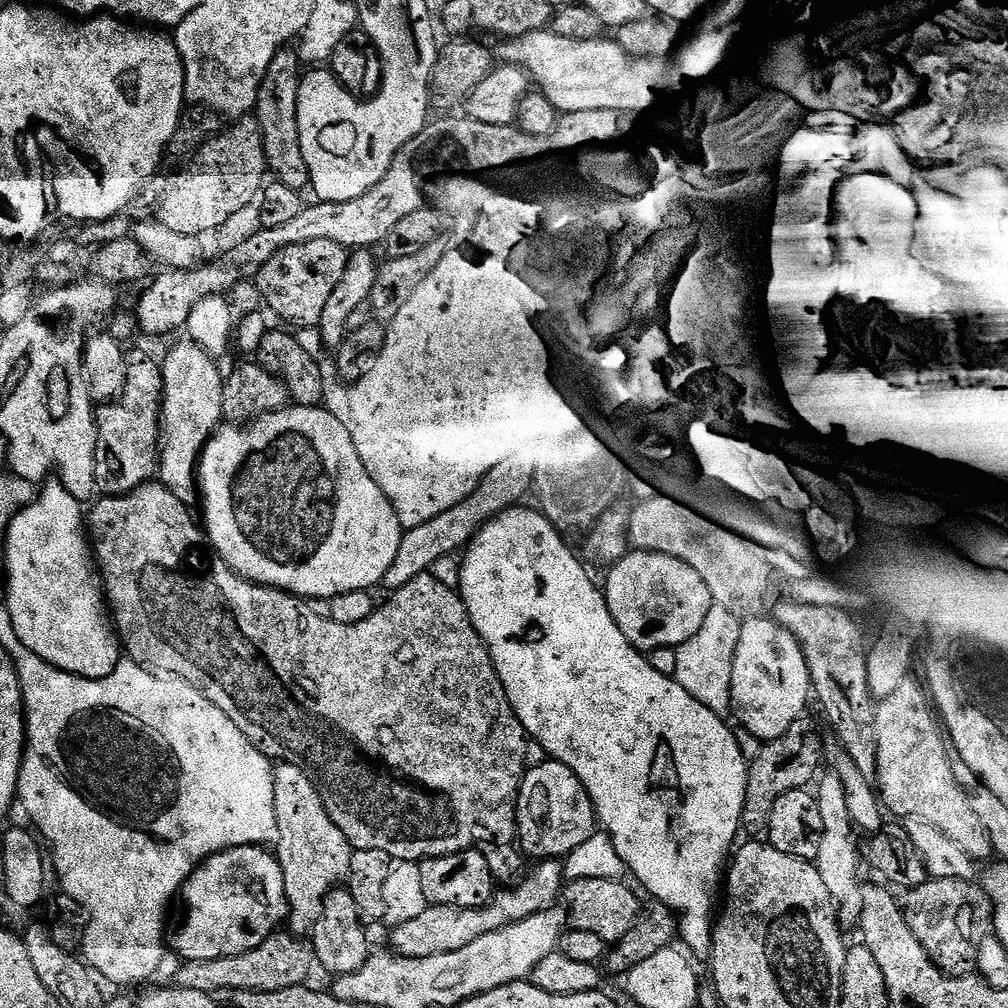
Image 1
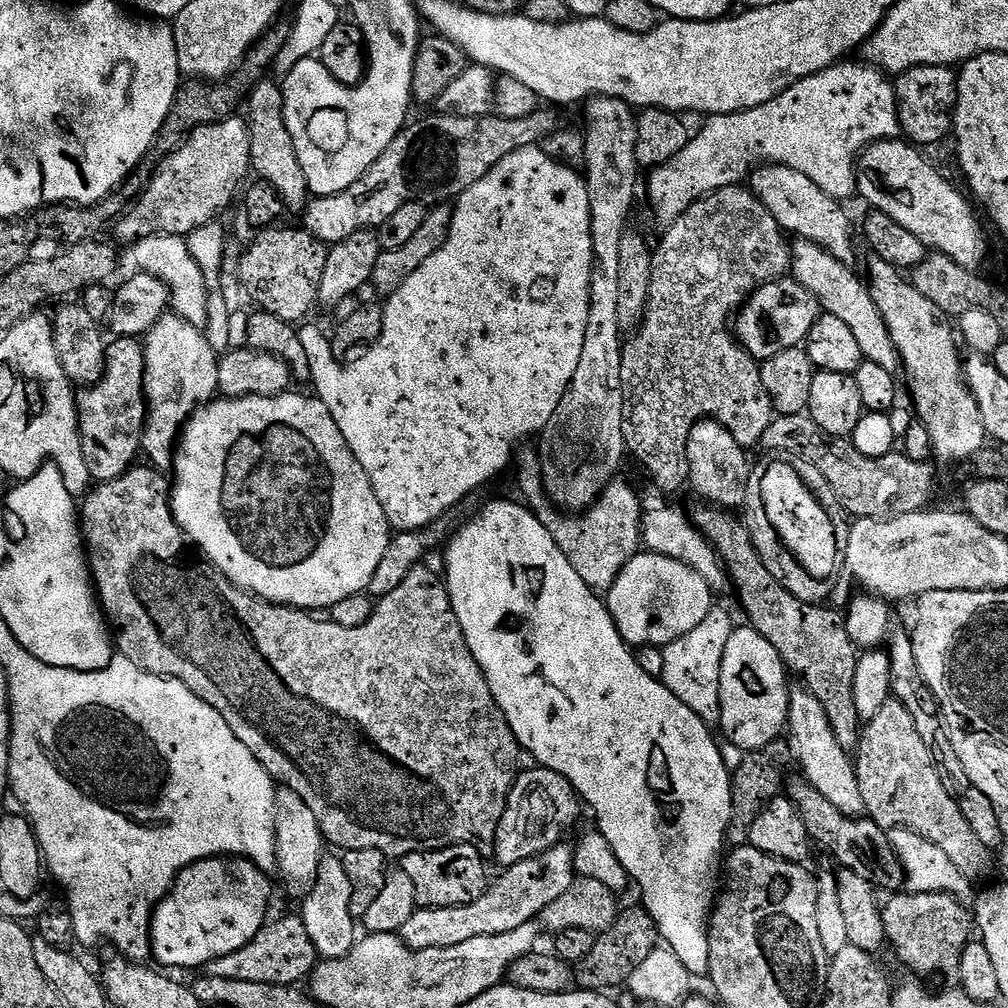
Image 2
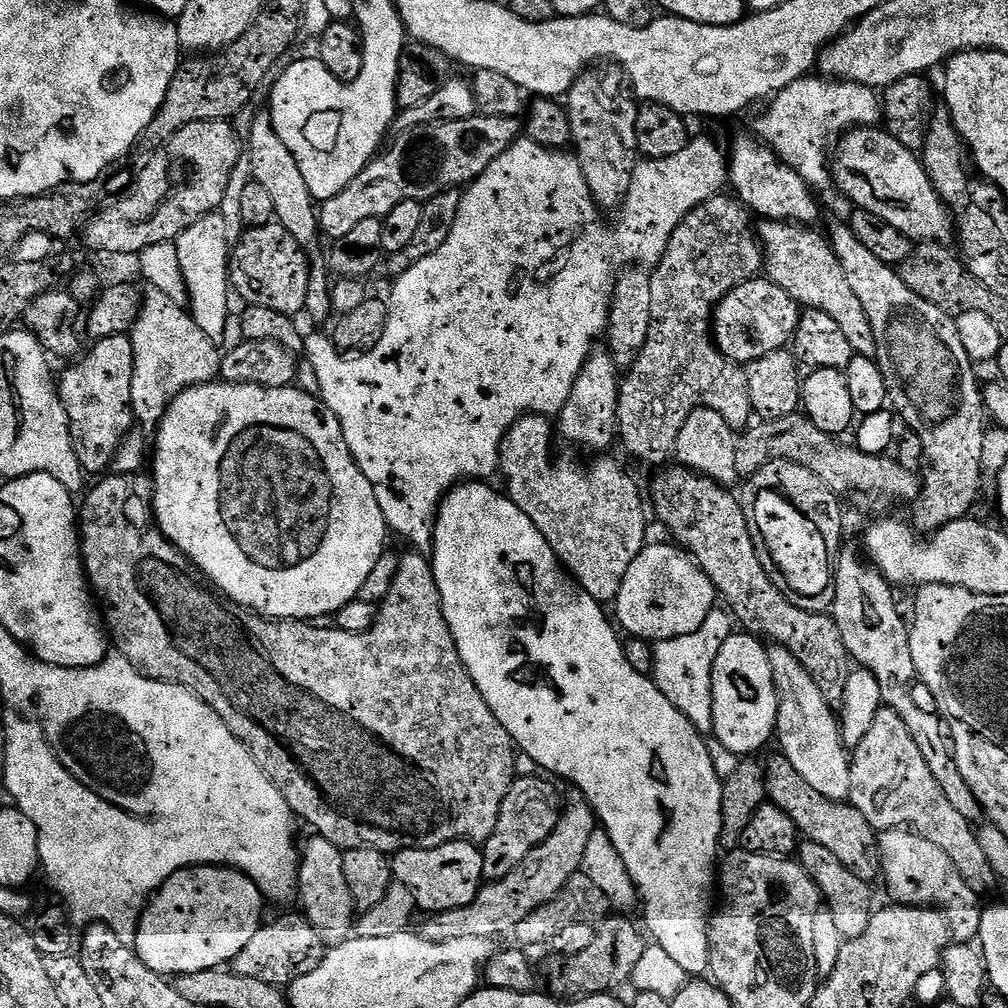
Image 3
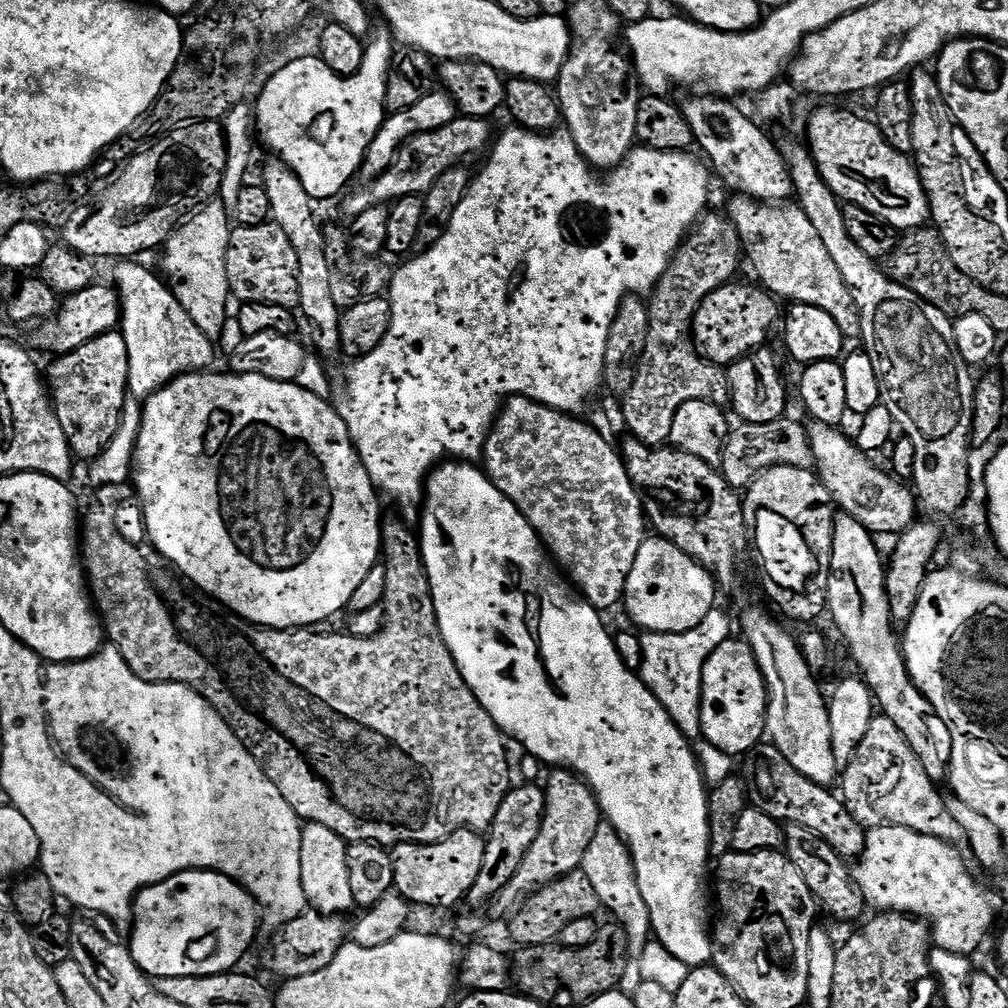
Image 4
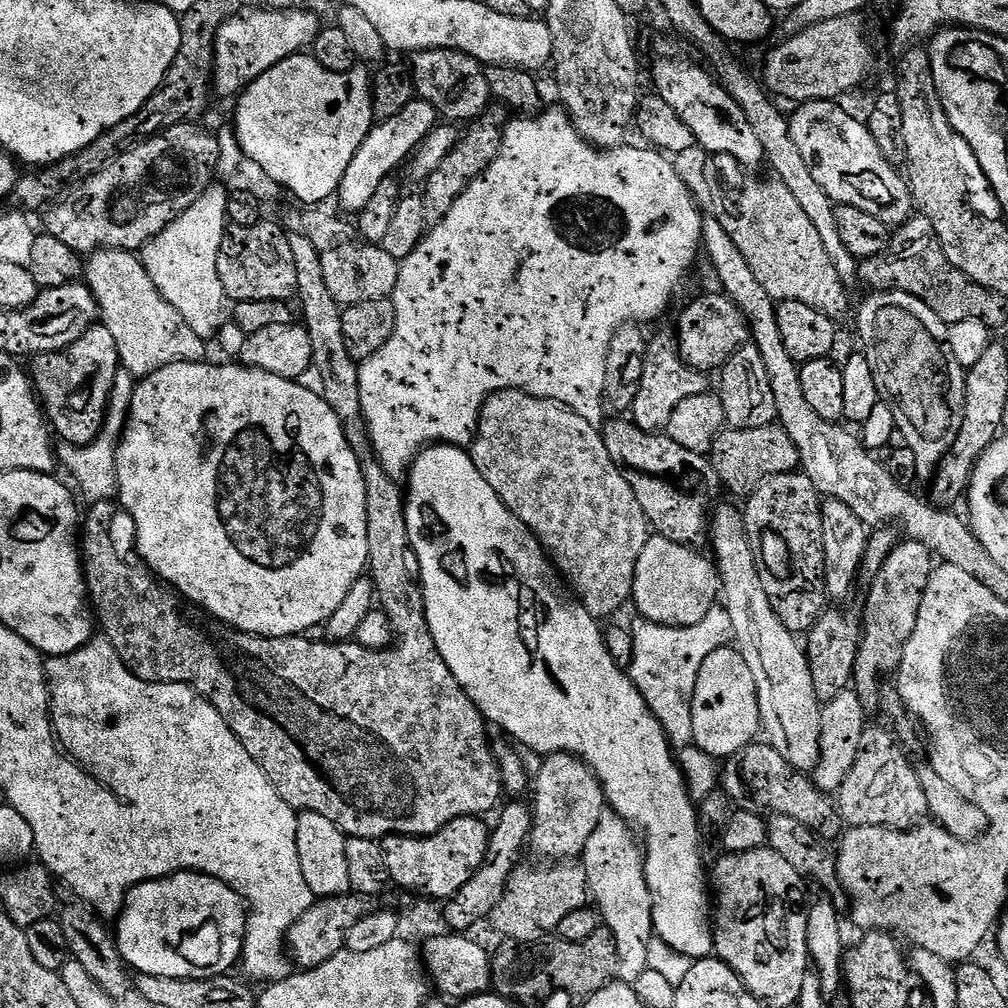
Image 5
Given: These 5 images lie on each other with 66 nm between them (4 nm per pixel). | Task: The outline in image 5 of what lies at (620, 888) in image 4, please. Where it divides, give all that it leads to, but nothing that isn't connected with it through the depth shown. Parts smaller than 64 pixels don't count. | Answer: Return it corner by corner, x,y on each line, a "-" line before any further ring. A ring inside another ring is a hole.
605,810
602,818
598,818
598,827
594,834
590,834
590,842
586,842
582,863
588,879
588,891
595,907
598,909
607,931
611,932
618,946
618,970
616,971
619,983
635,985
638,977
648,969
648,955
650,942
654,938
652,927
652,895
650,886
646,882
644,873
644,849
637,833
621,816
611,810

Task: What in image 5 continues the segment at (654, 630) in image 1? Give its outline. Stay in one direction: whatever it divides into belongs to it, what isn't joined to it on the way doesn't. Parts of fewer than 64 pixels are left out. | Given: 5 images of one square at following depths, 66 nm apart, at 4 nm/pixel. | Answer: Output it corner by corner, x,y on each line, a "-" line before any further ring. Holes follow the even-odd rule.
649,535
642,555
638,557
638,566
634,570
631,598
631,603
636,604
637,610
640,611
639,615
643,619
655,624
665,624
671,628
685,628
702,622
702,618
706,618
706,614
710,614
710,610
717,607
718,597
722,592
720,573
717,572
715,563
709,557
707,560
702,553
696,551
700,550
686,544
679,544
665,536

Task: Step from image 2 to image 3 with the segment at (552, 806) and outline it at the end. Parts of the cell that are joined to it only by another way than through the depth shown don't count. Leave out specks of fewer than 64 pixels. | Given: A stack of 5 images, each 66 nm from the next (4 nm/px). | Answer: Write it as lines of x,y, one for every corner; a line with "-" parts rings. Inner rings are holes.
524,776
512,781
510,790
502,802
502,810
498,814
498,822
494,826
494,834
483,841
484,880
495,882
504,880
530,854
532,848
537,848
541,842
554,830
560,817
562,799
551,784
551,779
540,776

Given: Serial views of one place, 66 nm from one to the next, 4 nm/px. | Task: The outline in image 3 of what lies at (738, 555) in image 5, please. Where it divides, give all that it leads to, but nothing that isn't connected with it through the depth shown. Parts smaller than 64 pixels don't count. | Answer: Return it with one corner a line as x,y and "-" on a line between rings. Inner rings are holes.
779,646
768,648
768,658
776,683
776,696
780,700
775,735
775,739
780,740
779,751
790,762
790,766
794,766
794,770
798,770
798,774
802,774
802,778
806,778
806,782
818,790
818,794
831,800
847,801
852,766
833,705
826,702
798,658

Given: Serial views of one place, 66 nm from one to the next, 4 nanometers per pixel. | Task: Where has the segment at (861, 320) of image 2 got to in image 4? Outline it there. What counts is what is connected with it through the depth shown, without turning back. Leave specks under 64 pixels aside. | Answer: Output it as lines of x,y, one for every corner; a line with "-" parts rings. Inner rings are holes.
739,194
731,198
726,215
740,235
743,255
747,263
748,260
752,263
755,279
781,301
809,304
826,310
826,314
838,322
838,330
842,330
845,338
859,337
860,316
856,313
854,298
804,211
792,202
781,206
767,205

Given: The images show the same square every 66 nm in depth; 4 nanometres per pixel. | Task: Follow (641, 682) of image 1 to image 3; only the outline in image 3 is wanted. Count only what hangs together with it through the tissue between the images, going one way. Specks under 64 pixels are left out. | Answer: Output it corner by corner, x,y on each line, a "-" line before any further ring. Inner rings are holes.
461,482
452,489
451,492
445,496
444,501
440,504
440,510
436,513
434,527
432,529
432,539
430,541
430,563
432,566
432,573
438,582
438,594
442,602
442,610
446,622
452,631
454,642
458,646
458,654
462,658
462,662
466,666
466,670
470,674
470,678
474,682
474,686
478,686
478,690
482,694
482,698
486,698
486,702
490,706
490,710
498,718
498,722
502,722
504,729
510,734
513,744
521,753
524,752
537,764
540,769
545,773
551,774
553,777
561,776
564,780
569,780
574,787
577,788
579,795
588,801
588,805
592,807
593,812
596,813
596,819
602,831
608,835
610,842
614,846
614,850
618,850
618,854
622,858
622,862
626,866
626,870
630,874
630,878
636,883
638,889
639,899
642,901
642,908
644,904
644,920
648,923
647,935
651,937
655,944
662,946
662,950
666,950
666,954
670,954
670,958
674,958
674,962
678,962
678,966
682,966
682,970
686,970
686,974
690,978
700,978
708,972
708,922
710,919
710,909
714,904
714,889
718,884
718,856
716,854
721,851
719,844
719,832
722,828
722,794
723,783
722,777
714,770
714,753
704,745
705,737
697,730
691,722
686,718
686,714
682,714
682,710
678,710
674,706
674,702
670,702
670,698
666,698
666,694
662,694
662,690
656,684
656,681
638,674
638,670
634,670
634,666
630,666
630,662
626,662
626,654
624,653
624,646
621,637
616,637
617,629
614,627
613,621
603,612
601,601
595,600
590,594
586,594
584,589
572,579
571,575
566,571
560,559
554,554
554,550
550,546
550,542
546,542
546,538
538,530
538,526
534,526
534,522
530,522
530,518
526,518
526,514
522,514
522,510
518,510
518,506
514,506
514,502
508,499
503,491
495,492
491,488
491,483
488,482

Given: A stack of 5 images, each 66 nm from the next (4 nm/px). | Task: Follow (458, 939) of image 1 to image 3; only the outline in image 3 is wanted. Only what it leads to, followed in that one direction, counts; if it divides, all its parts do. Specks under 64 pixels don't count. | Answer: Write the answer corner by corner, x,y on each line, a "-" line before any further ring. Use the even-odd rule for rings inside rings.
583,798
575,799
569,804
567,801
561,807
560,817
552,833
537,848
532,848
530,854
526,854
526,858
522,858
520,865
506,874
504,880
485,883
470,906
431,913
425,919
428,921
418,928
418,935
426,942
454,942
454,938
492,940
503,932
511,933
518,922
522,922
522,918
534,914
534,910
546,906
555,896
561,895
581,871
590,834
598,830
596,813
588,805
588,801

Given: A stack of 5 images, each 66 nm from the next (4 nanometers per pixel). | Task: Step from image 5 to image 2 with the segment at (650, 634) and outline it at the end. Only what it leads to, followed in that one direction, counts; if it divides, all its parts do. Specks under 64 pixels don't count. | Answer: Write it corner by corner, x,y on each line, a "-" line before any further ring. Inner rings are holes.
716,606
706,614
701,624
690,630
690,634
678,638
673,644
665,644
662,649
664,655
662,683
705,722
711,721
711,716
713,719
719,711
720,662
733,627
734,621
720,609
720,606

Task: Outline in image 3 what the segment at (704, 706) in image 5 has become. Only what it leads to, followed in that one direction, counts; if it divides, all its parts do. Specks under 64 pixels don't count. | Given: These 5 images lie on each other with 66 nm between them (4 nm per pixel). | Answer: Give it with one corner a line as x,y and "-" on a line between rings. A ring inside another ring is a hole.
751,634
728,636
712,667
712,732
717,742
733,757
751,757
775,737
779,709
768,648

